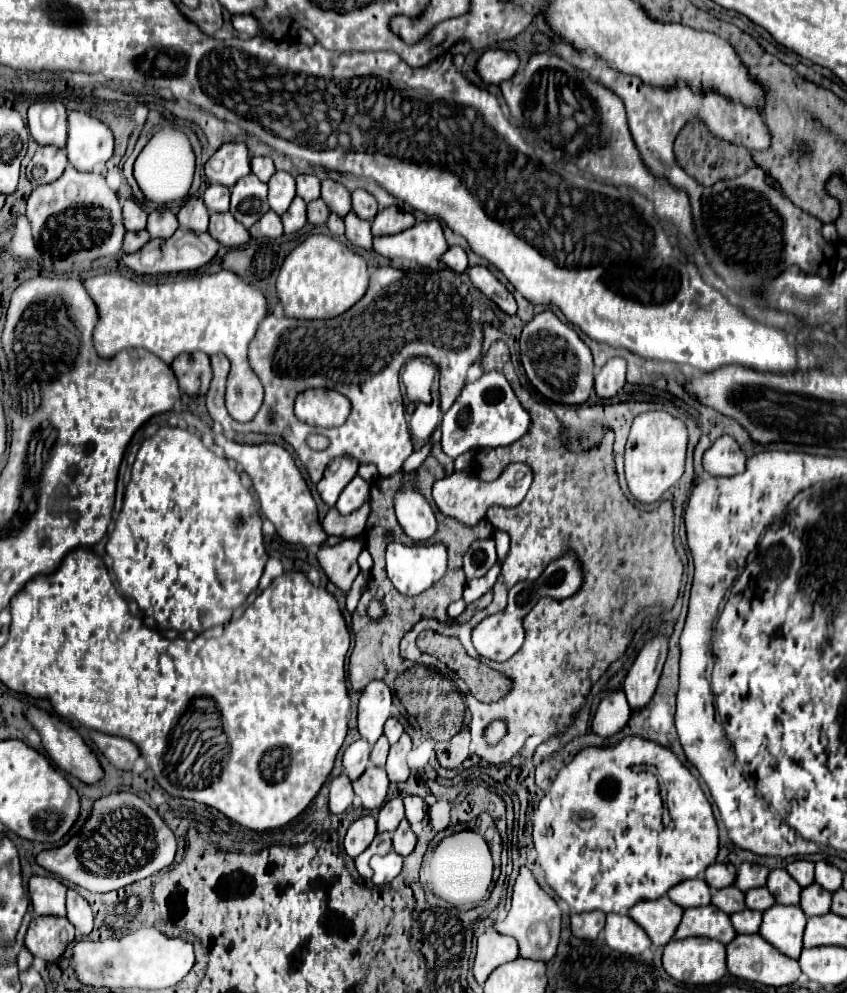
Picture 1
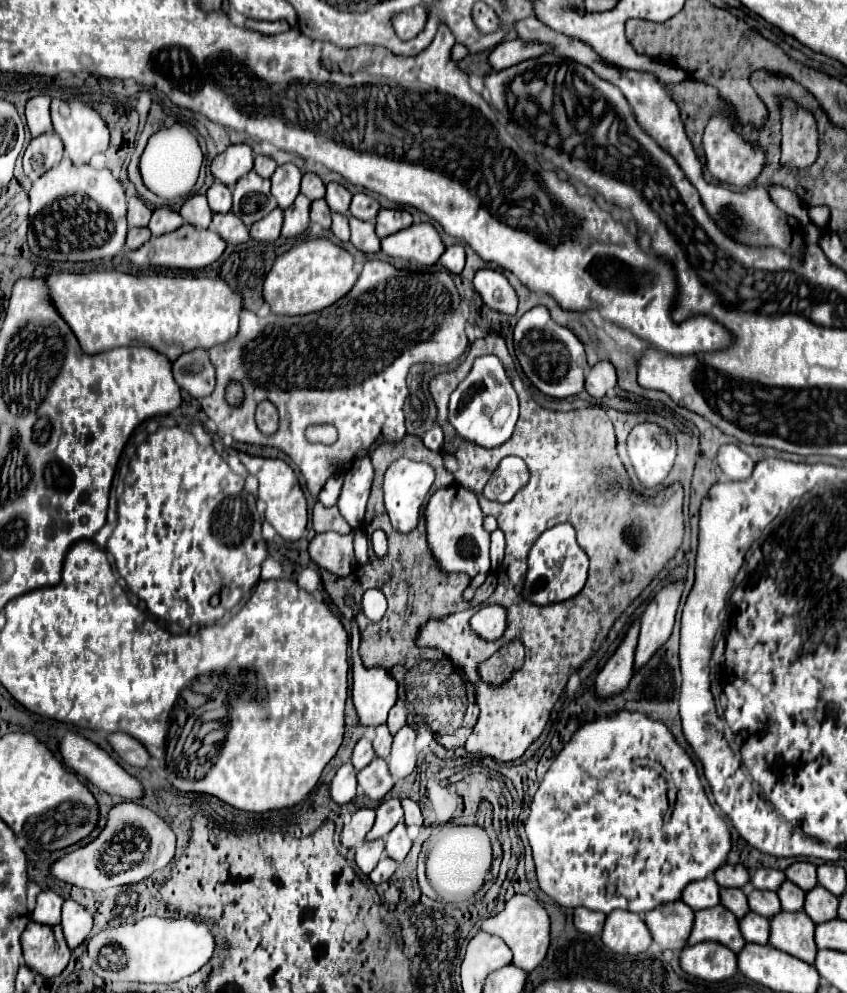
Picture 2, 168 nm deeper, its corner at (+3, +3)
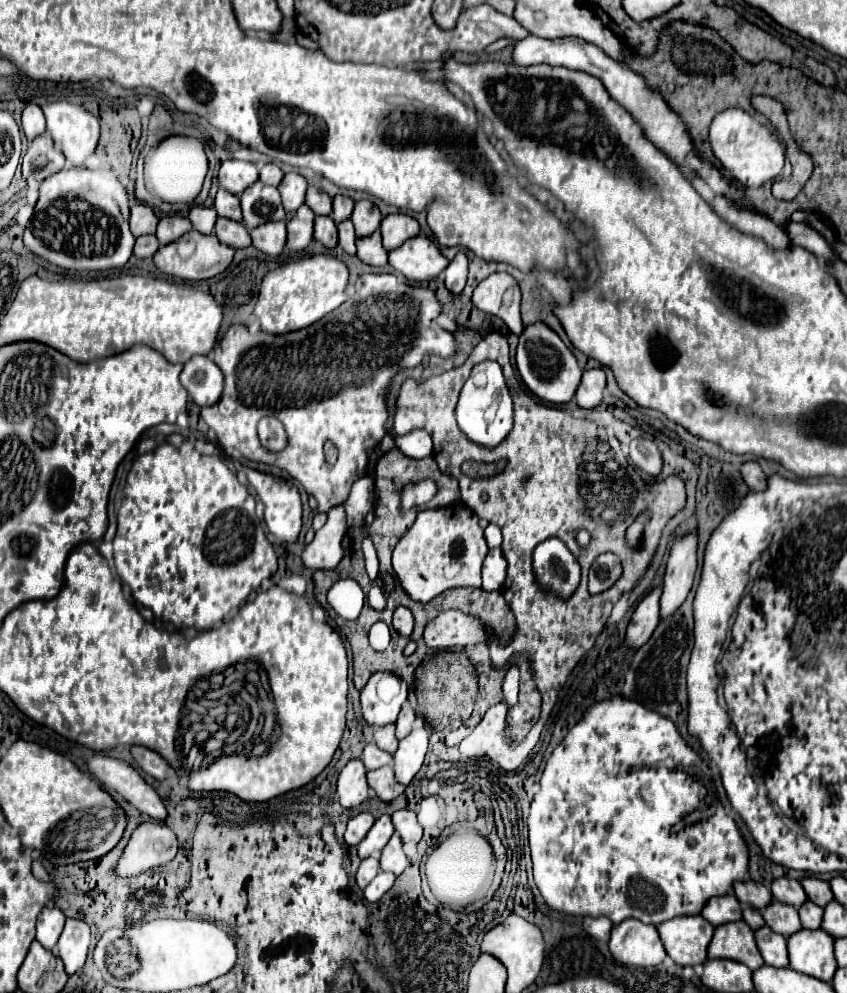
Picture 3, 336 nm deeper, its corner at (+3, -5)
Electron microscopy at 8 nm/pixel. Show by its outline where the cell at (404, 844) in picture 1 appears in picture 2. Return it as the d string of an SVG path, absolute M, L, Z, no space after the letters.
M401 821L401 823L397 823L397 825L391 829L391 833L385 837L385 853L387 853L393 861L401 863L401 861L405 859L405 855L409 853L409 849L411 849L411 839L407 837L405 823Z

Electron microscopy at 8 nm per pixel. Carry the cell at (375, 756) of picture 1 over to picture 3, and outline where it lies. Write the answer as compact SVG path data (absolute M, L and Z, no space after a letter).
M385 725L381 729L375 729L375 743L379 749L387 751L387 753L395 753L397 751L397 739L395 739L395 725Z

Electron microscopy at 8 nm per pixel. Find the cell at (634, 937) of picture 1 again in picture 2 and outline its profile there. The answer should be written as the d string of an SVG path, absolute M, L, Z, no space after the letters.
M613 911L607 915L603 943L621 955L645 953L651 945L651 933L641 915L631 911Z

